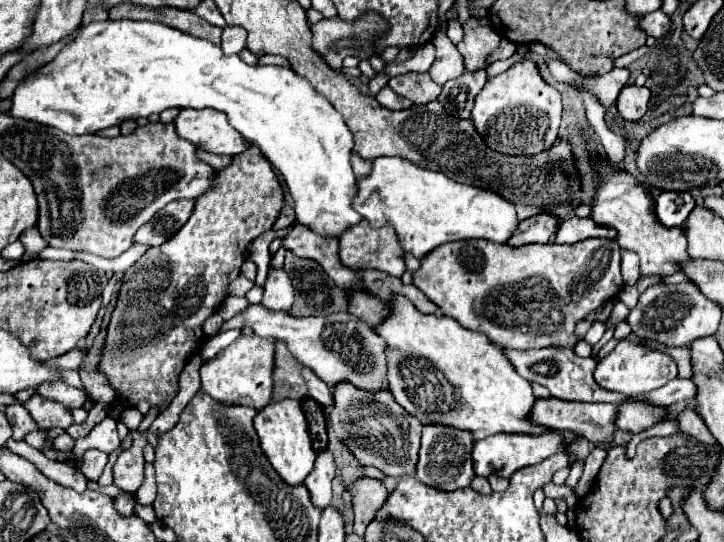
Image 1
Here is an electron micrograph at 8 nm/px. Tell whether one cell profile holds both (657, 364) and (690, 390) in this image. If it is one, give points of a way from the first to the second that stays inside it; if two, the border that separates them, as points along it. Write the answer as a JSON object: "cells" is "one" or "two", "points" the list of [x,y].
{"cells":"two","points":[[642,398],[643,394],[654,392],[660,387],[666,386],[666,383],[669,383],[678,376]]}

